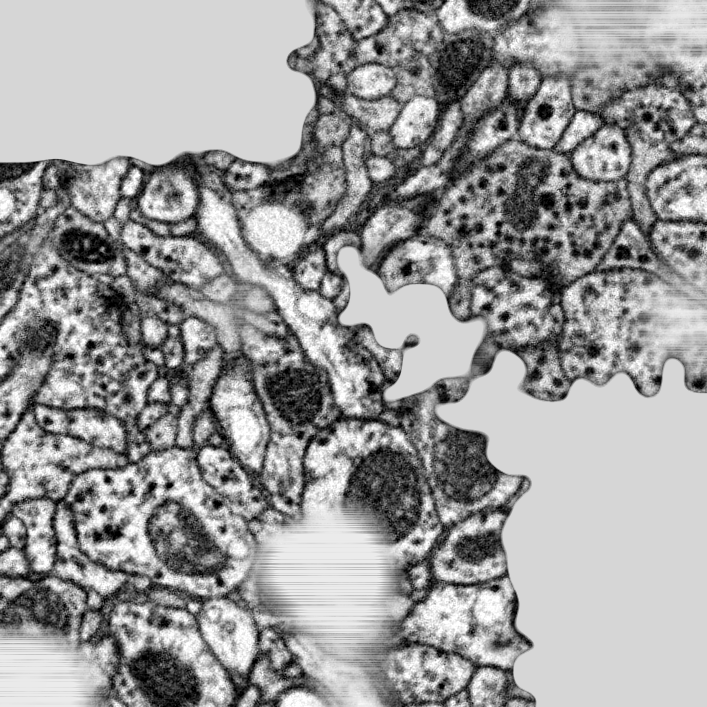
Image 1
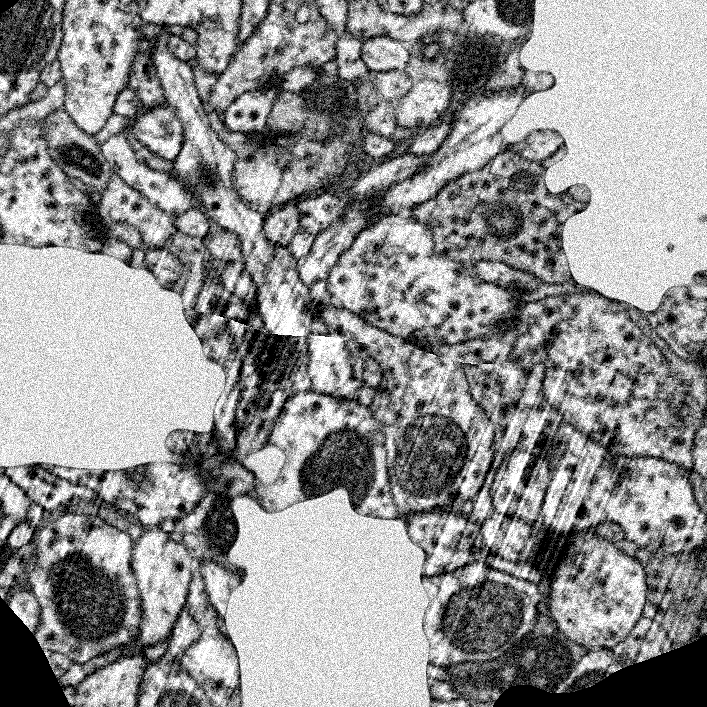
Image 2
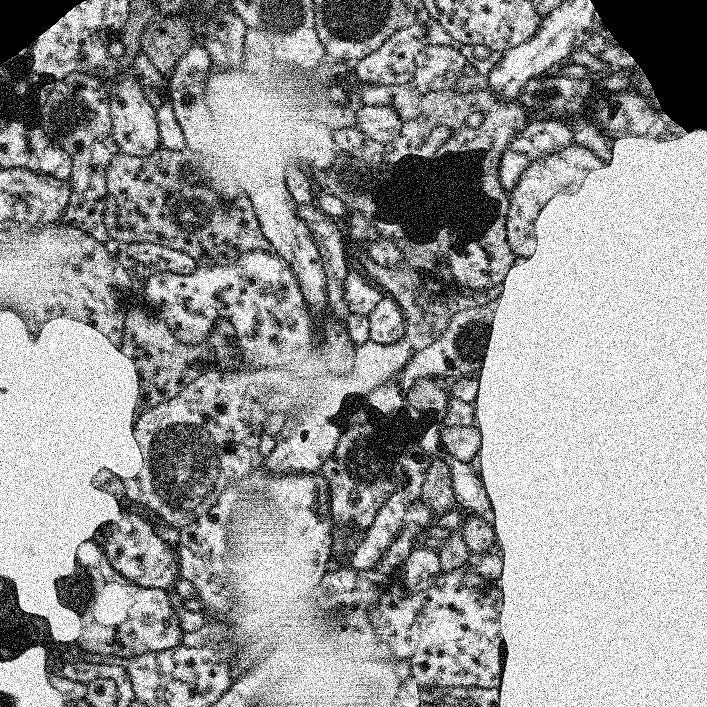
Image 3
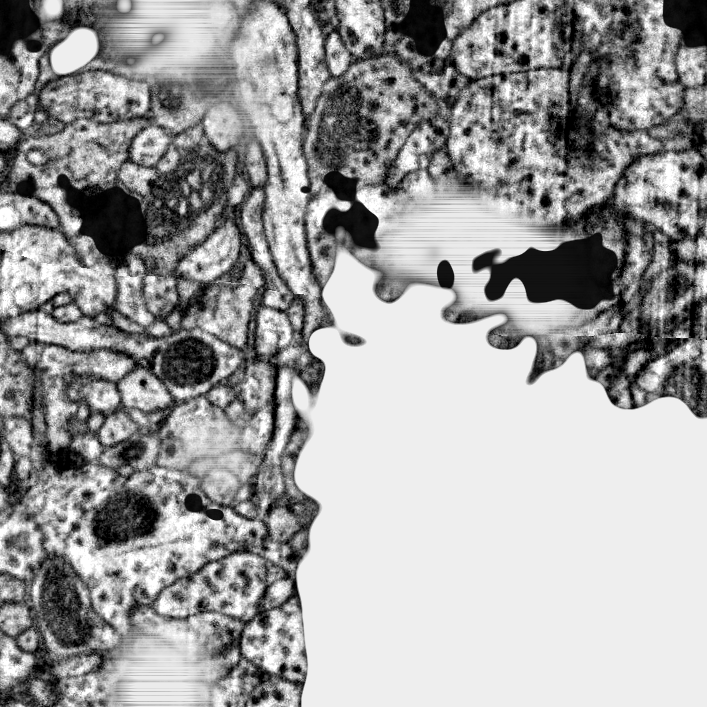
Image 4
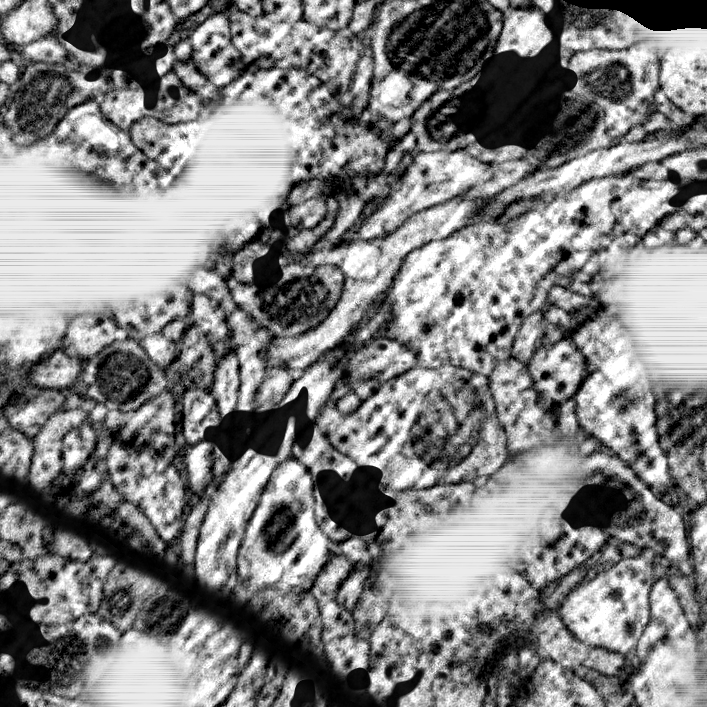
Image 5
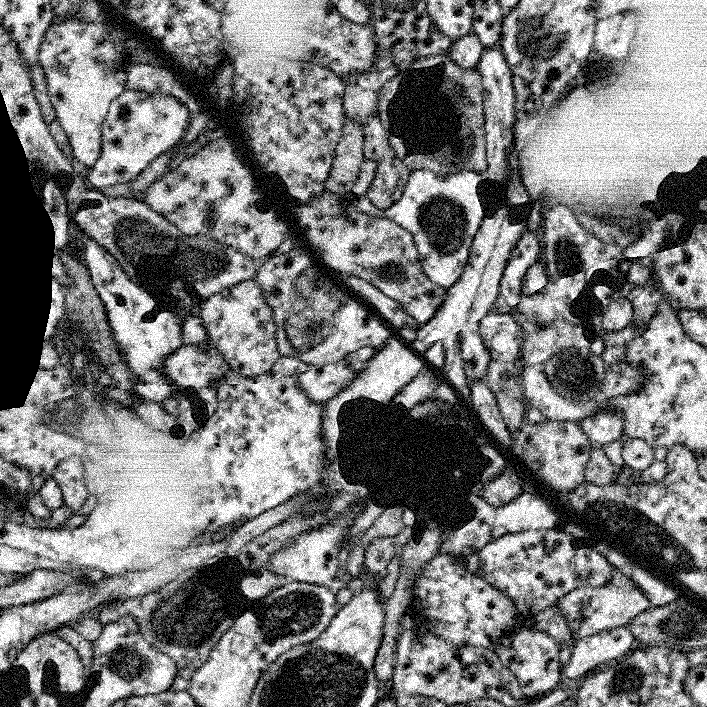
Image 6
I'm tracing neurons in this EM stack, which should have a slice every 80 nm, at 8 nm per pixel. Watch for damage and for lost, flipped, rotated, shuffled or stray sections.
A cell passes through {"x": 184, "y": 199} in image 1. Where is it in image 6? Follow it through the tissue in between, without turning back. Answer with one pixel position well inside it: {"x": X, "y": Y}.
{"x": 601, "y": 428}

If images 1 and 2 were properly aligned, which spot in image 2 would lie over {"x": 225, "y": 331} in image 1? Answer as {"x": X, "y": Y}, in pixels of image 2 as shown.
{"x": 187, "y": 268}

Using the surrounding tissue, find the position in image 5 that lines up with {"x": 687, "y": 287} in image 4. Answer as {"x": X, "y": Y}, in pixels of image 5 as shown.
{"x": 639, "y": 512}

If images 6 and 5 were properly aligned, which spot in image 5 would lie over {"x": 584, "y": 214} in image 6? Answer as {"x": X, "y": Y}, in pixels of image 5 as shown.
{"x": 143, "y": 532}

